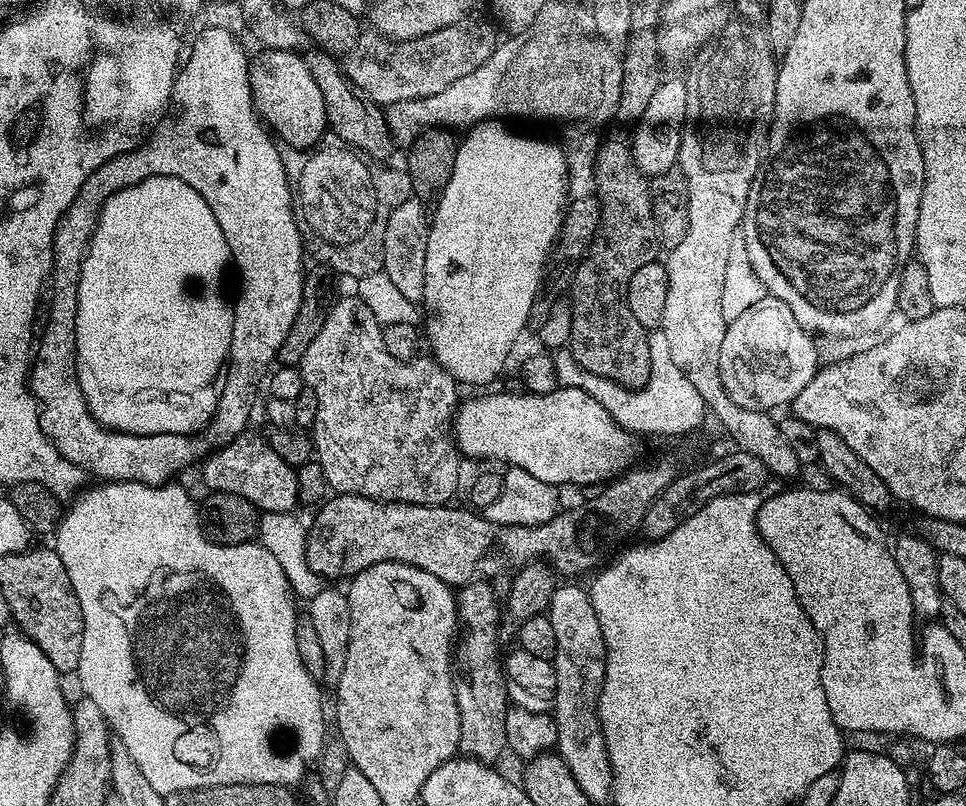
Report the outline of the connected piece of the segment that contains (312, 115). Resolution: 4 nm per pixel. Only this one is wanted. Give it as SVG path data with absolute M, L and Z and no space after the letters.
M269 48L257 53L257 56L251 57L248 77L252 87L252 103L261 121L281 145L315 149L323 141L320 139L324 132L326 136L328 119L322 94L318 91L314 76L310 74L307 59L299 51L287 52Z

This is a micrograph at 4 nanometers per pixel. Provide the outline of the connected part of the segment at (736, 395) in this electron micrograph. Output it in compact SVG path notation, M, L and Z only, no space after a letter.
M765 302L751 308L742 318L731 321L726 330L726 338L722 338L722 354L720 355L720 377L728 398L739 408L751 412L771 413L771 408L791 405L806 386L810 386L818 373L816 364L816 348L812 345L813 337L801 329L798 318L790 314L790 306L779 302Z

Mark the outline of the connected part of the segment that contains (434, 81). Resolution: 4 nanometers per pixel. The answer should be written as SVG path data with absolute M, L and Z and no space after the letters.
M472 19L459 20L413 40L392 40L375 30L361 31L354 48L343 57L343 70L354 87L381 106L442 94L446 86L454 86L466 74L480 72L482 62L493 59L498 43L495 30L484 20Z

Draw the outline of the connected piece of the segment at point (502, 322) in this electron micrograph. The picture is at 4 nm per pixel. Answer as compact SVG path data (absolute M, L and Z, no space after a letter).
M481 122L467 133L465 140L461 139L456 146L454 170L446 182L444 189L438 193L435 201L436 213L433 211L428 225L428 241L426 242L426 286L422 308L428 311L424 320L423 331L426 333L426 344L432 347L431 355L435 363L444 368L452 379L464 384L488 384L500 376L520 331L528 324L528 315L536 304L536 295L540 292L540 283L544 280L544 267L548 264L548 255L553 255L554 245L559 241L560 228L564 224L564 209L568 194L568 160L565 149L559 144L551 144L548 140L539 140L536 136L519 136L508 128L503 128L500 122Z

